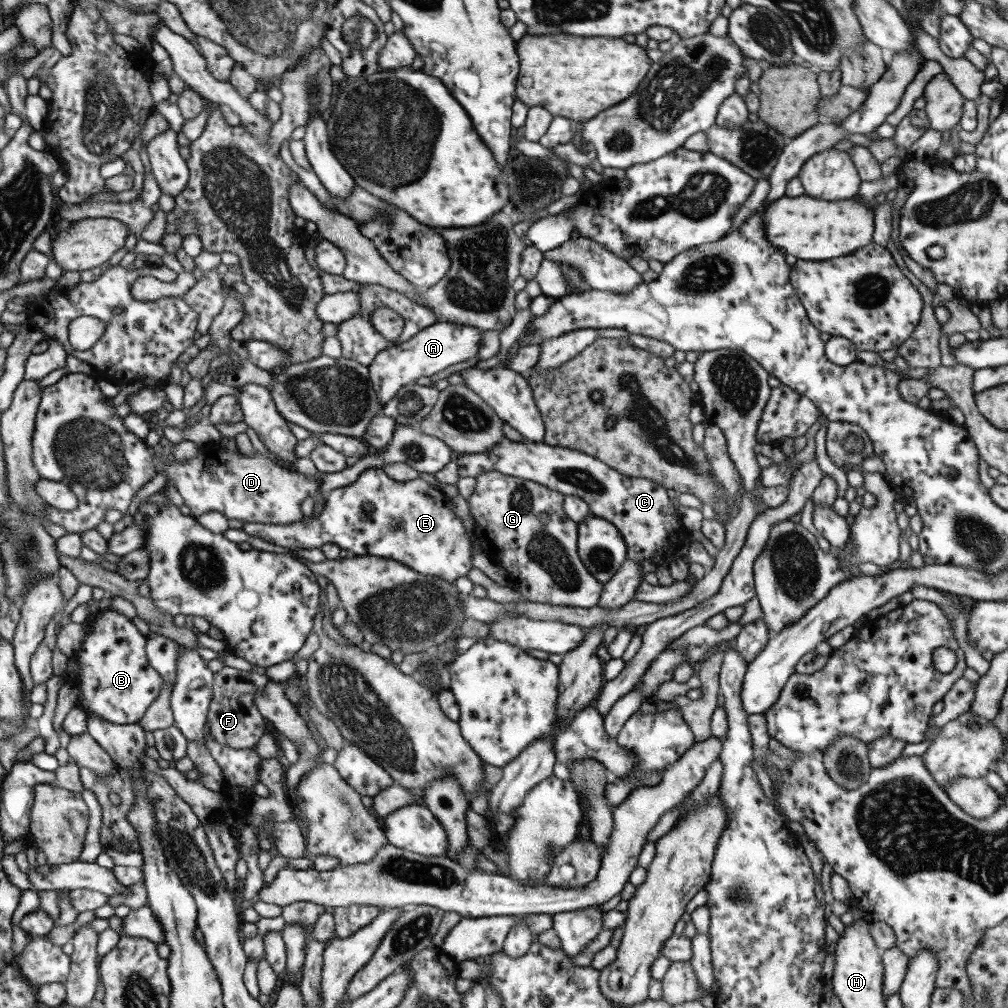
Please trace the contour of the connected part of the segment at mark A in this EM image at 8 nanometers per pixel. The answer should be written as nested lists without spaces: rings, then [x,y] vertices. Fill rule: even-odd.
[[[436,320],[431,326],[419,330],[406,342],[393,344],[390,348],[379,352],[367,368],[369,382],[380,406],[382,407],[399,388],[415,382],[418,377],[437,374],[439,370],[451,364],[459,364],[468,358],[473,358],[481,345],[480,331],[474,326]]]

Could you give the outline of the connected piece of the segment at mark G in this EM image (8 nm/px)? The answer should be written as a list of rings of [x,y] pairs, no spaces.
[[[499,471],[478,474],[475,479],[475,487],[468,503],[474,522],[473,534],[485,538],[491,550],[498,555],[497,563],[507,571],[511,587],[530,602],[576,608],[596,606],[602,584],[589,575],[577,555],[576,524],[562,509],[564,496],[536,482],[507,476]]]

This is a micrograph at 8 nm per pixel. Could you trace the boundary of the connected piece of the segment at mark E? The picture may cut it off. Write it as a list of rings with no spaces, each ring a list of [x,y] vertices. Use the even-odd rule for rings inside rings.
[[[371,467],[362,470],[351,484],[330,492],[315,519],[287,524],[244,522],[240,529],[249,536],[290,550],[335,545],[349,555],[396,561],[421,575],[438,577],[447,583],[467,576],[473,568],[470,541],[461,521],[450,509],[449,498],[419,477],[395,482],[379,467]],[[365,501],[371,504],[369,512],[361,506]]]

